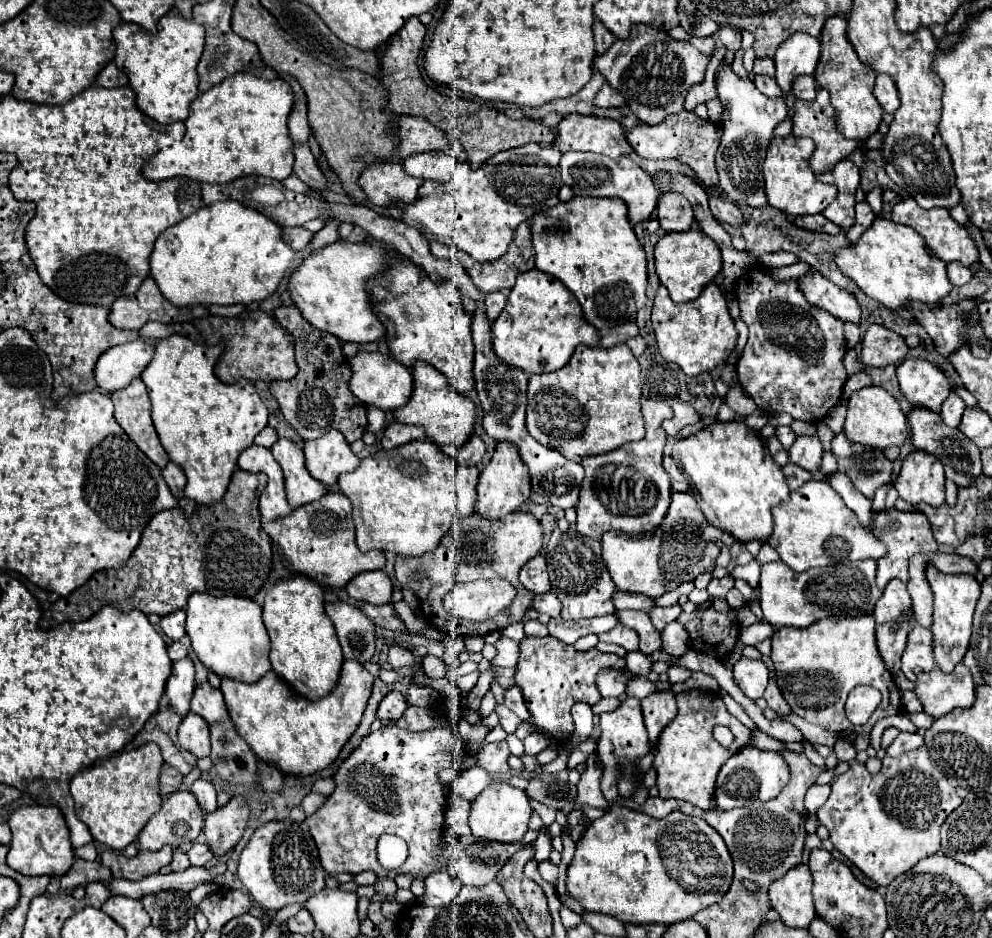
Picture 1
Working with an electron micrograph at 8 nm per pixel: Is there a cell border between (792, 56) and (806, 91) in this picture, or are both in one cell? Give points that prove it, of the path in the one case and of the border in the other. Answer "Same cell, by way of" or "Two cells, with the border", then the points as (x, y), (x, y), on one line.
Two cells, with the border (791, 94), (791, 87), (793, 86), (793, 81), (795, 81), (795, 79), (798, 76), (802, 76), (802, 74), (814, 74)

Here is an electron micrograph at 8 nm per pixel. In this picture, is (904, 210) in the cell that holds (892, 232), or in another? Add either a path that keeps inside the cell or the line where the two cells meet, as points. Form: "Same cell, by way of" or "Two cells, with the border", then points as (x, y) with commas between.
Two cells, with the border (892, 220), (895, 223), (909, 226), (917, 233), (920, 233), (924, 239), (926, 250), (933, 257), (938, 257), (946, 264)

